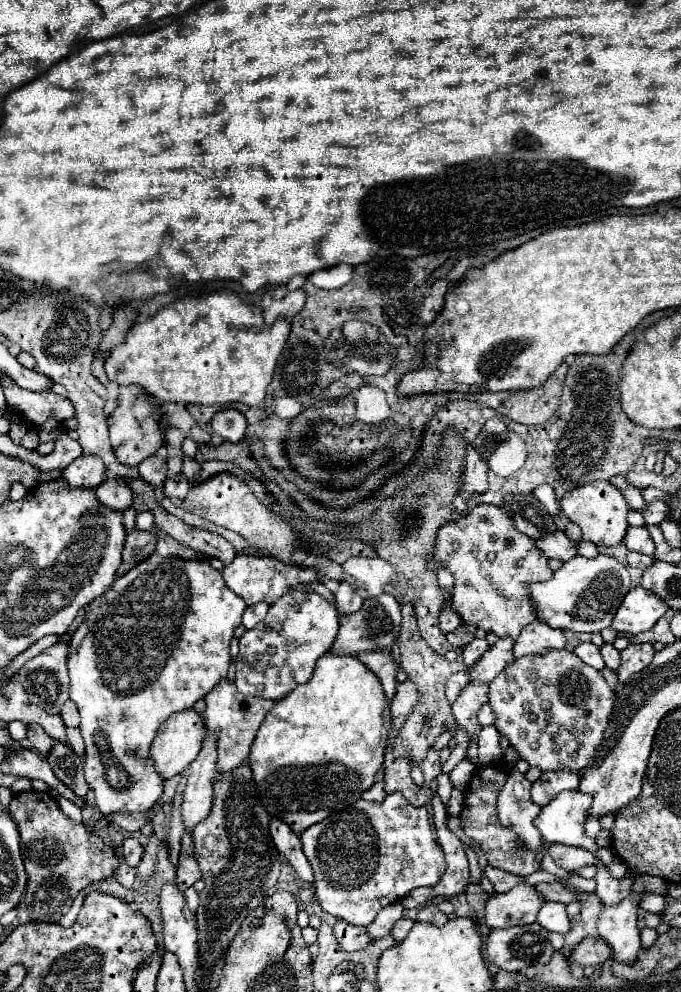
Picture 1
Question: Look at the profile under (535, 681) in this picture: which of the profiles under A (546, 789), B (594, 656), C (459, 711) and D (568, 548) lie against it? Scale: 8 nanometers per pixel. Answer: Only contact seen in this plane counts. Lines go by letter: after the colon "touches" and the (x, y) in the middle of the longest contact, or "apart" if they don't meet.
A: touches (563, 768)
B: touches (585, 663)
C: touches (488, 692)
D: apart

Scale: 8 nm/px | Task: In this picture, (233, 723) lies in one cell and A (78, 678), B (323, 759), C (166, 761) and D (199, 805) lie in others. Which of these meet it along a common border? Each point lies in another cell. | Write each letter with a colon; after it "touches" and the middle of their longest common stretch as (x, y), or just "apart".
A: touches (214, 687)
B: touches (258, 729)
C: touches (204, 725)
D: touches (216, 758)

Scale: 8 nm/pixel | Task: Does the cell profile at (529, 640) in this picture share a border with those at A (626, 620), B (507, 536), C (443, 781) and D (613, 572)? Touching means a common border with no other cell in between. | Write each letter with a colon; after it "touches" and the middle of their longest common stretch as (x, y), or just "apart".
A: apart
B: touches (524, 627)
C: apart
D: touches (550, 625)

